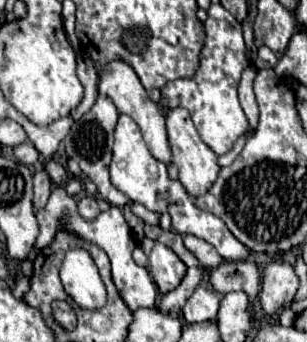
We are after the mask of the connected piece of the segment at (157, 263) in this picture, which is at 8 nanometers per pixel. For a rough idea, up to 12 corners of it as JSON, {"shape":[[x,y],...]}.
{"shape":[[155,243],[149,273],[161,293],[181,283],[185,263]]}

